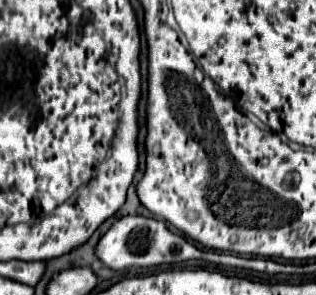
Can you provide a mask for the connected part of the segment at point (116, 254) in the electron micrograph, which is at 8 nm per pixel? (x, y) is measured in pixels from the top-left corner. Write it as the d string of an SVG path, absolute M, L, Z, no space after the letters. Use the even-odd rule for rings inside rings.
M123 216L119 218L97 242L95 256L111 270L125 270L131 266L159 266L159 264L173 264L173 262L185 262L185 260L207 260L213 264L223 266L235 266L235 268L247 268L261 272L261 258L243 258L235 254L223 254L223 252L211 252L211 250L199 250L191 242L187 242L183 236L173 234L167 230L165 222L145 216Z

